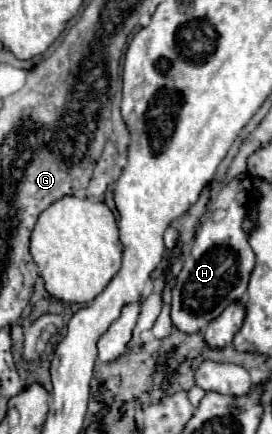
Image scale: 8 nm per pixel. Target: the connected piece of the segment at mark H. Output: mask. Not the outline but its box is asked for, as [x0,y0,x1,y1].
[171,174,255,332]

